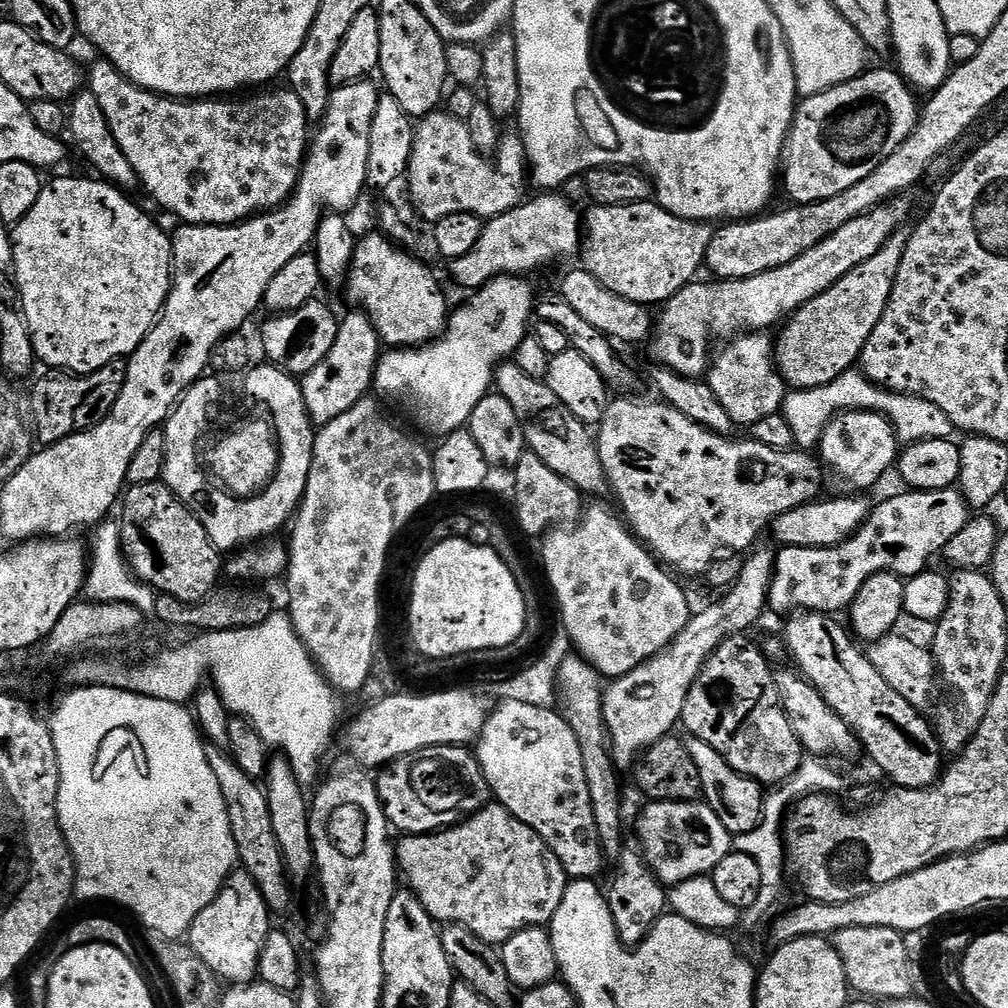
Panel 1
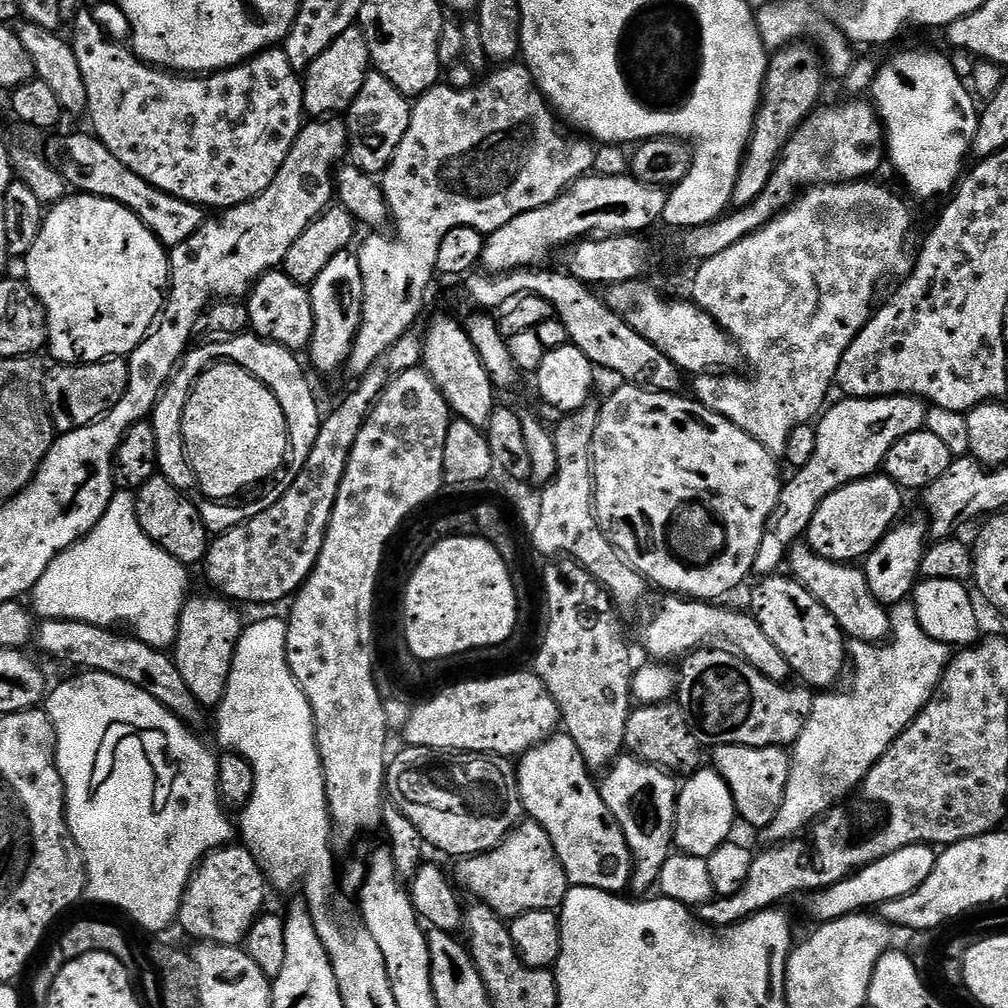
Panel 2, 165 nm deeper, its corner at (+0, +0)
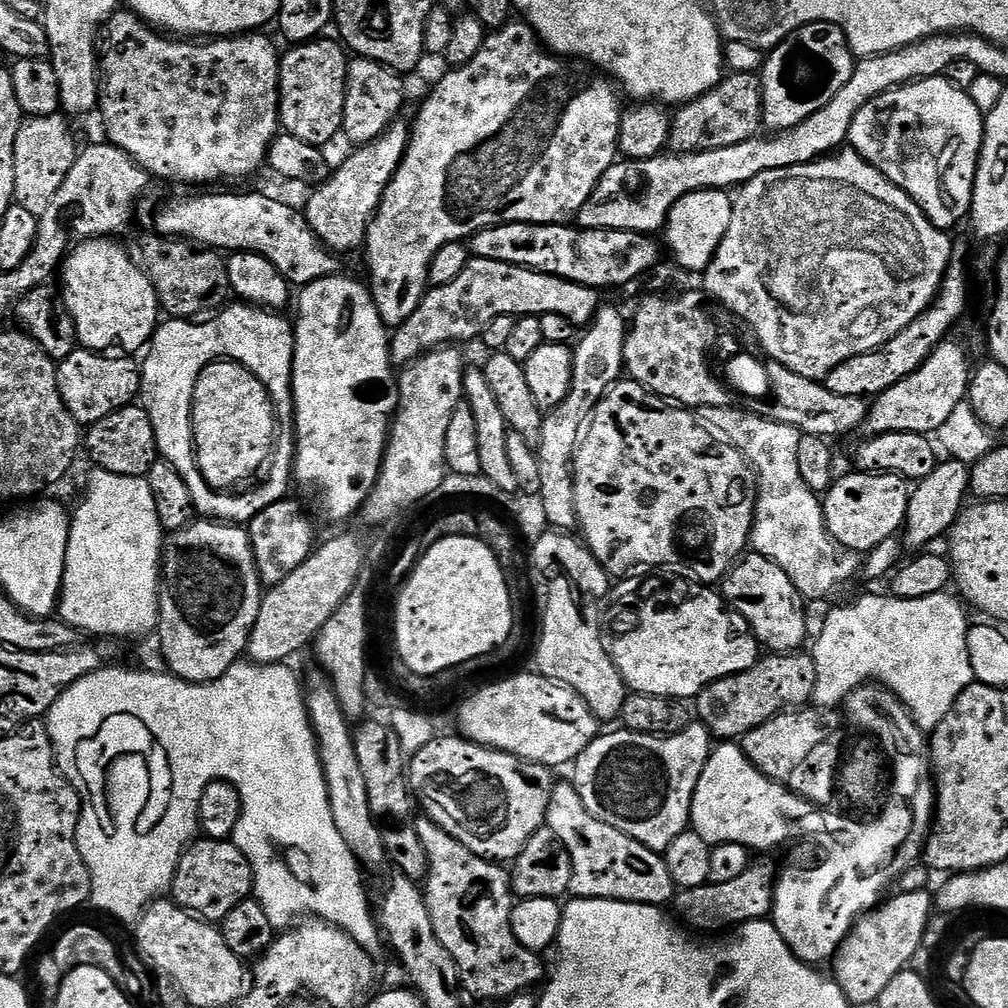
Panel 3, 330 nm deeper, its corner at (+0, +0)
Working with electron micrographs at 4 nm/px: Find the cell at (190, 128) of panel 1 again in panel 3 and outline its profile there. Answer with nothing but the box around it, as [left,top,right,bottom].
[98,10,281,186]

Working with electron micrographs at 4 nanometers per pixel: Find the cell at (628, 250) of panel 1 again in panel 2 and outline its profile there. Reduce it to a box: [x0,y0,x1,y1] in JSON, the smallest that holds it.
[731,42,826,209]

